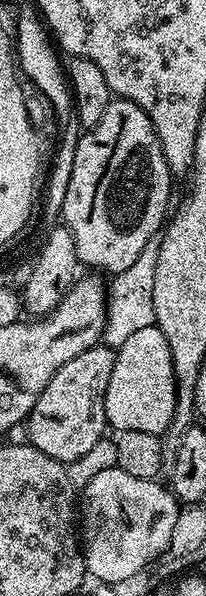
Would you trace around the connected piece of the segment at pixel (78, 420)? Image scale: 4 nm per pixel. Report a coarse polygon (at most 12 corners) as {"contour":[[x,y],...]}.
{"contour":[[116,351],[66,361],[26,420],[65,465],[105,438]]}

